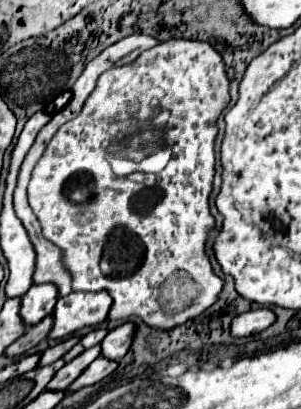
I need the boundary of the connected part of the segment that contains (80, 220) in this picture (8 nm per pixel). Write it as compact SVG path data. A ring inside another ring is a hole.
M169 39L139 55L135 63L105 71L99 77L95 91L85 101L83 111L55 133L55 139L51 139L45 153L37 161L29 183L29 205L43 227L43 235L63 249L65 267L73 275L73 291L109 291L113 297L109 319L129 319L135 315L151 327L171 329L201 315L221 293L223 281L211 271L209 257L203 249L207 233L215 223L209 213L209 195L215 175L213 145L217 137L217 117L227 103L229 79L225 75L221 55L203 41ZM153 87L165 91L159 103L171 115L167 121L171 161L161 173L145 175L143 183L131 183L123 177L115 177L105 161L105 151L109 145L109 119L125 113L129 103L135 103L141 93ZM101 267L113 267L111 277L105 275Z

